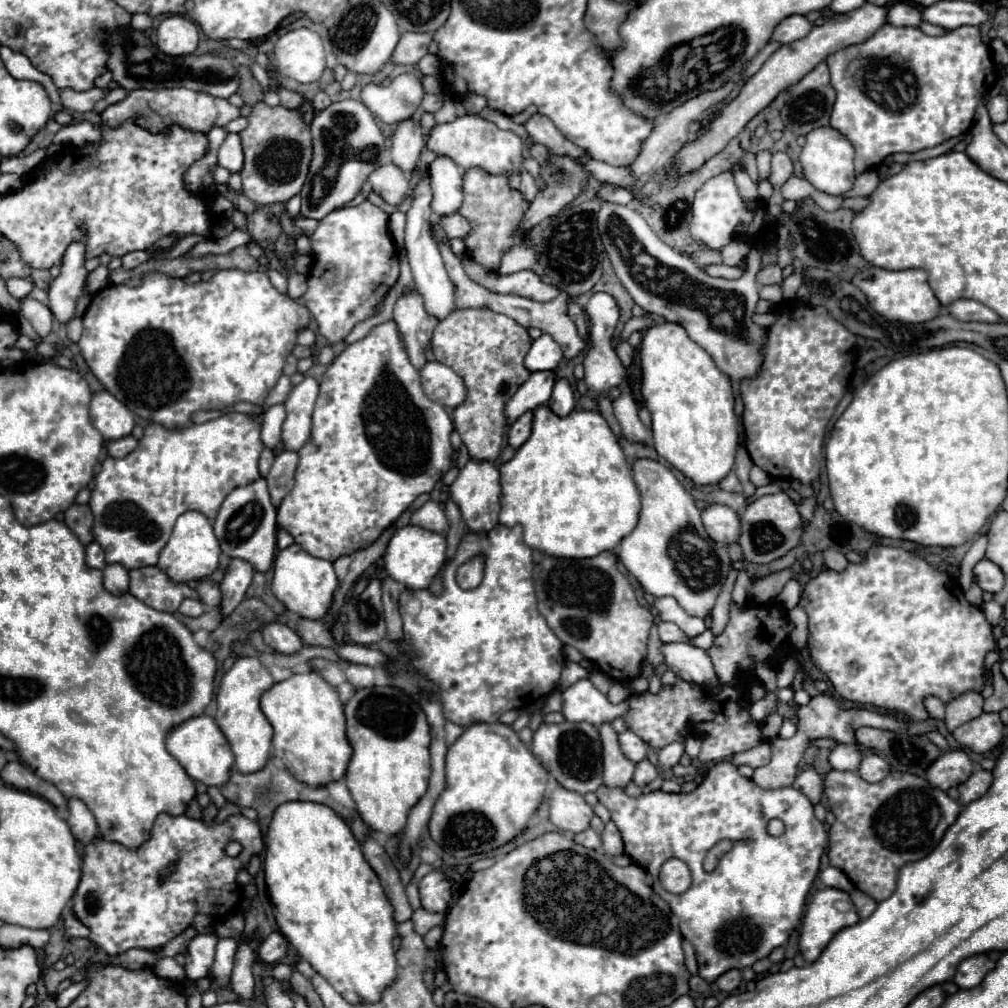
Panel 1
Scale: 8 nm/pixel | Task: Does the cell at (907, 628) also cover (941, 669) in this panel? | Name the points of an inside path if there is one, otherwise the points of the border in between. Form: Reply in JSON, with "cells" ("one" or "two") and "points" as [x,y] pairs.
{"cells":"one","points":[[935,671]]}

